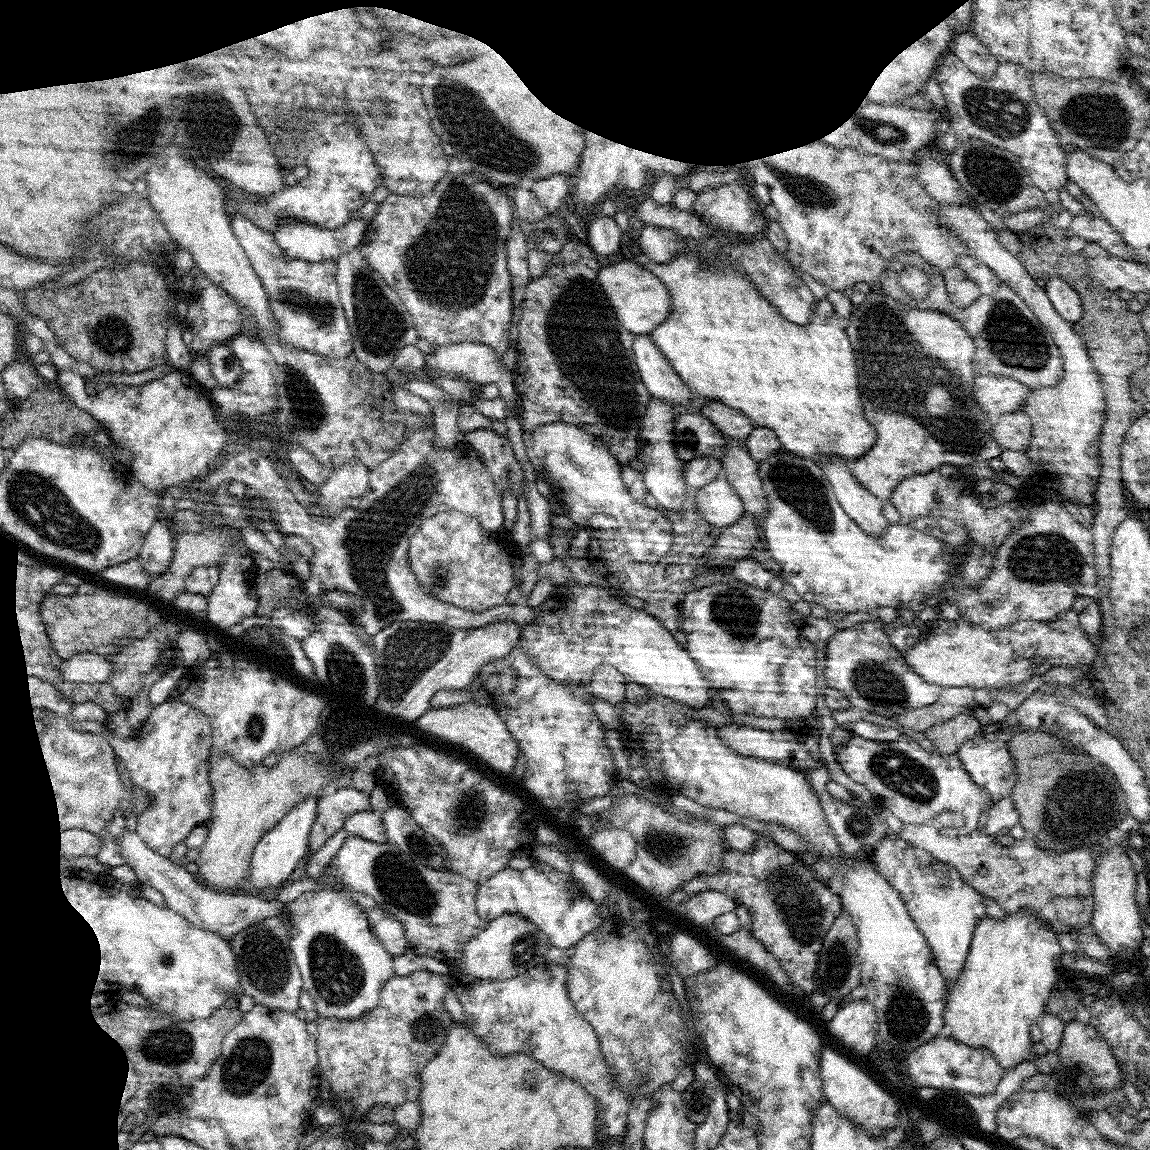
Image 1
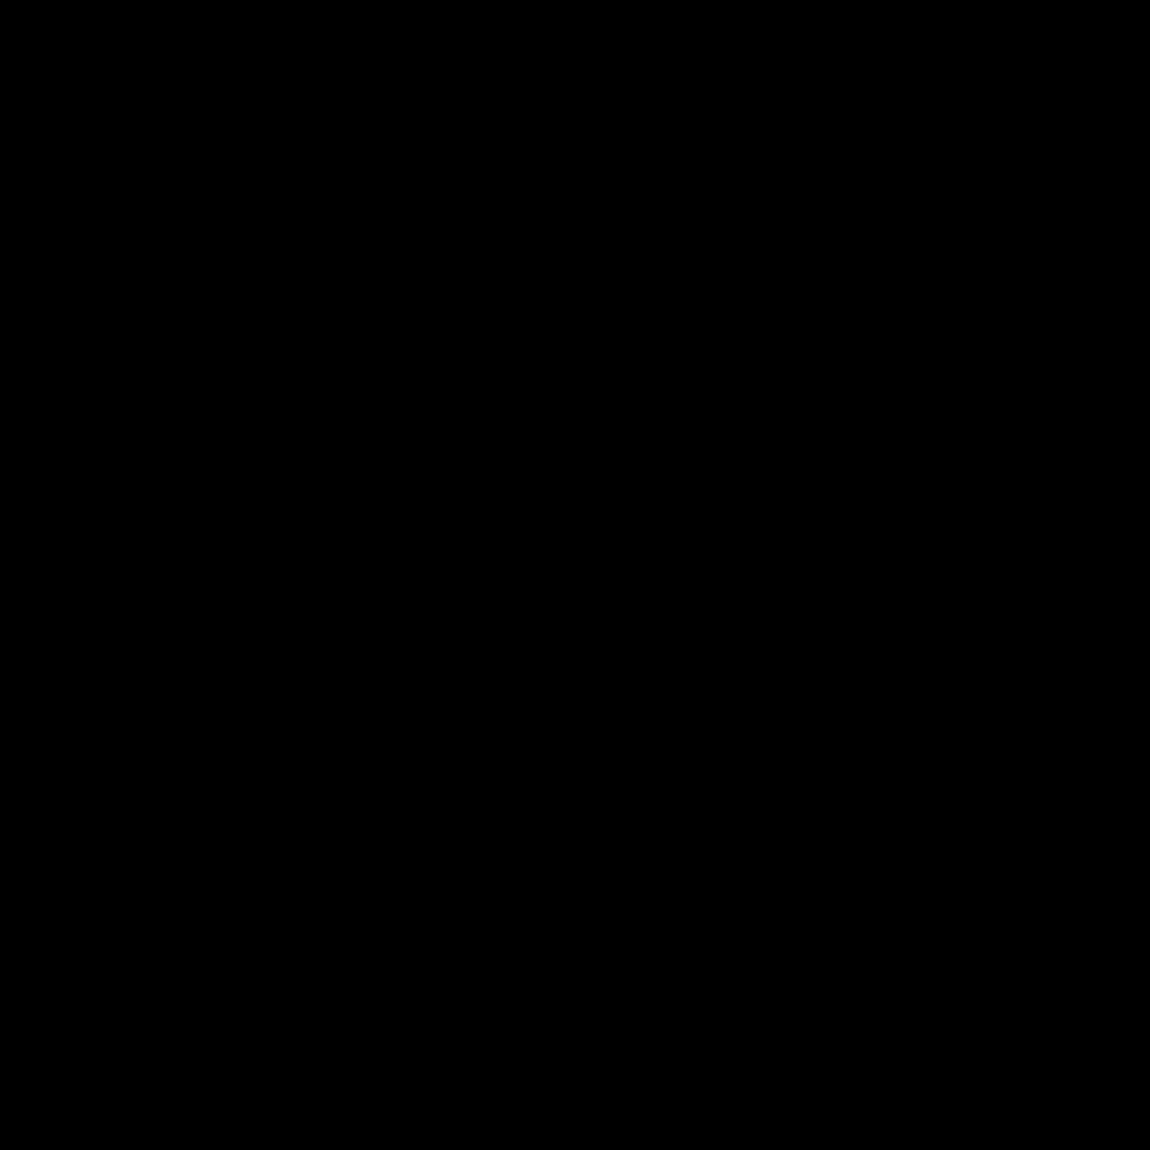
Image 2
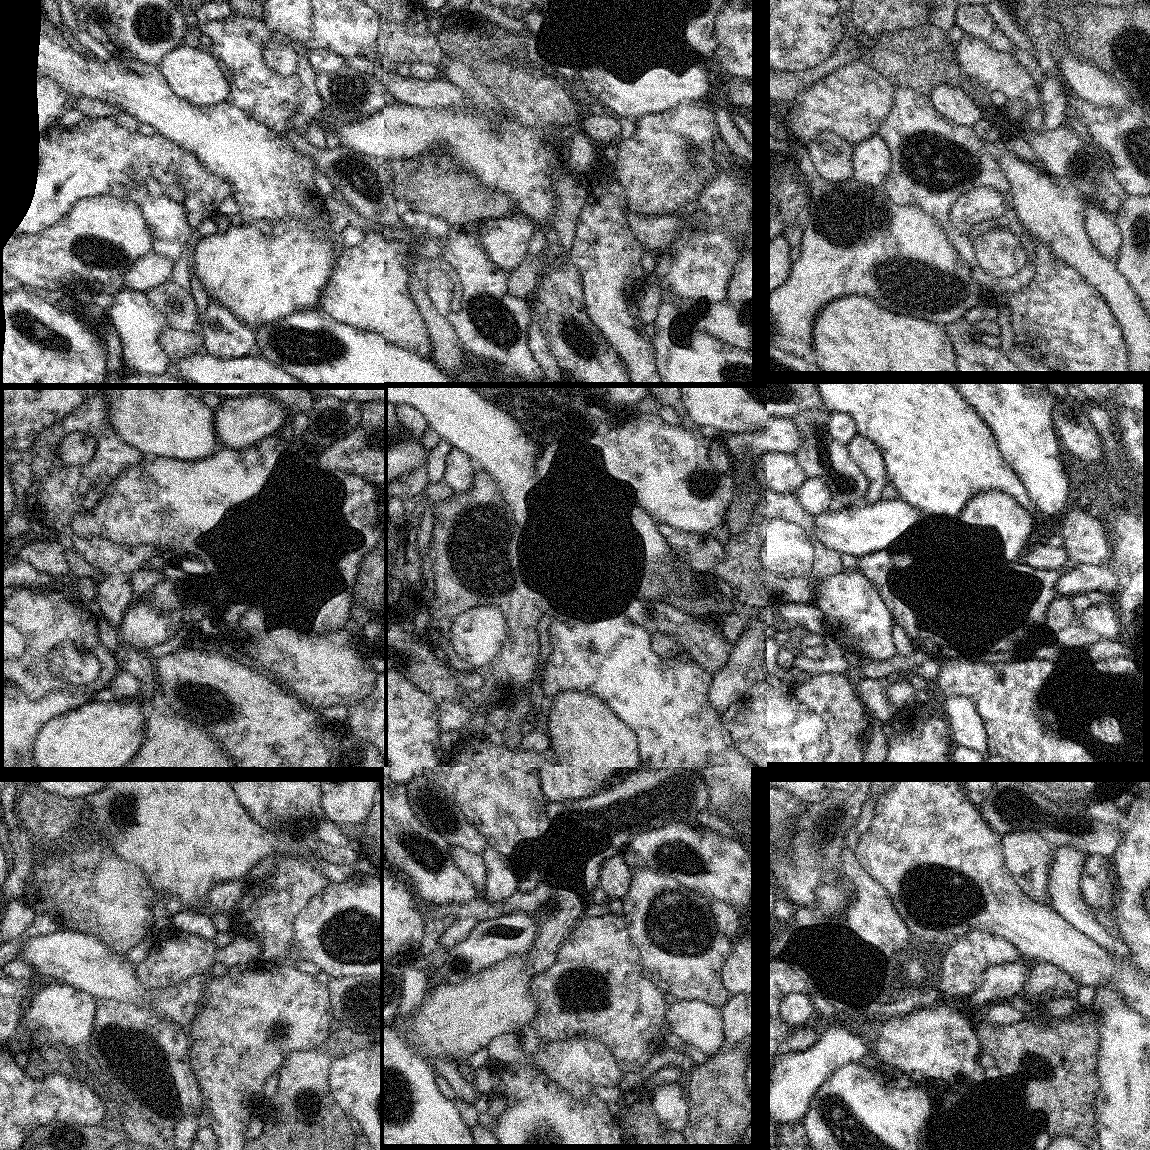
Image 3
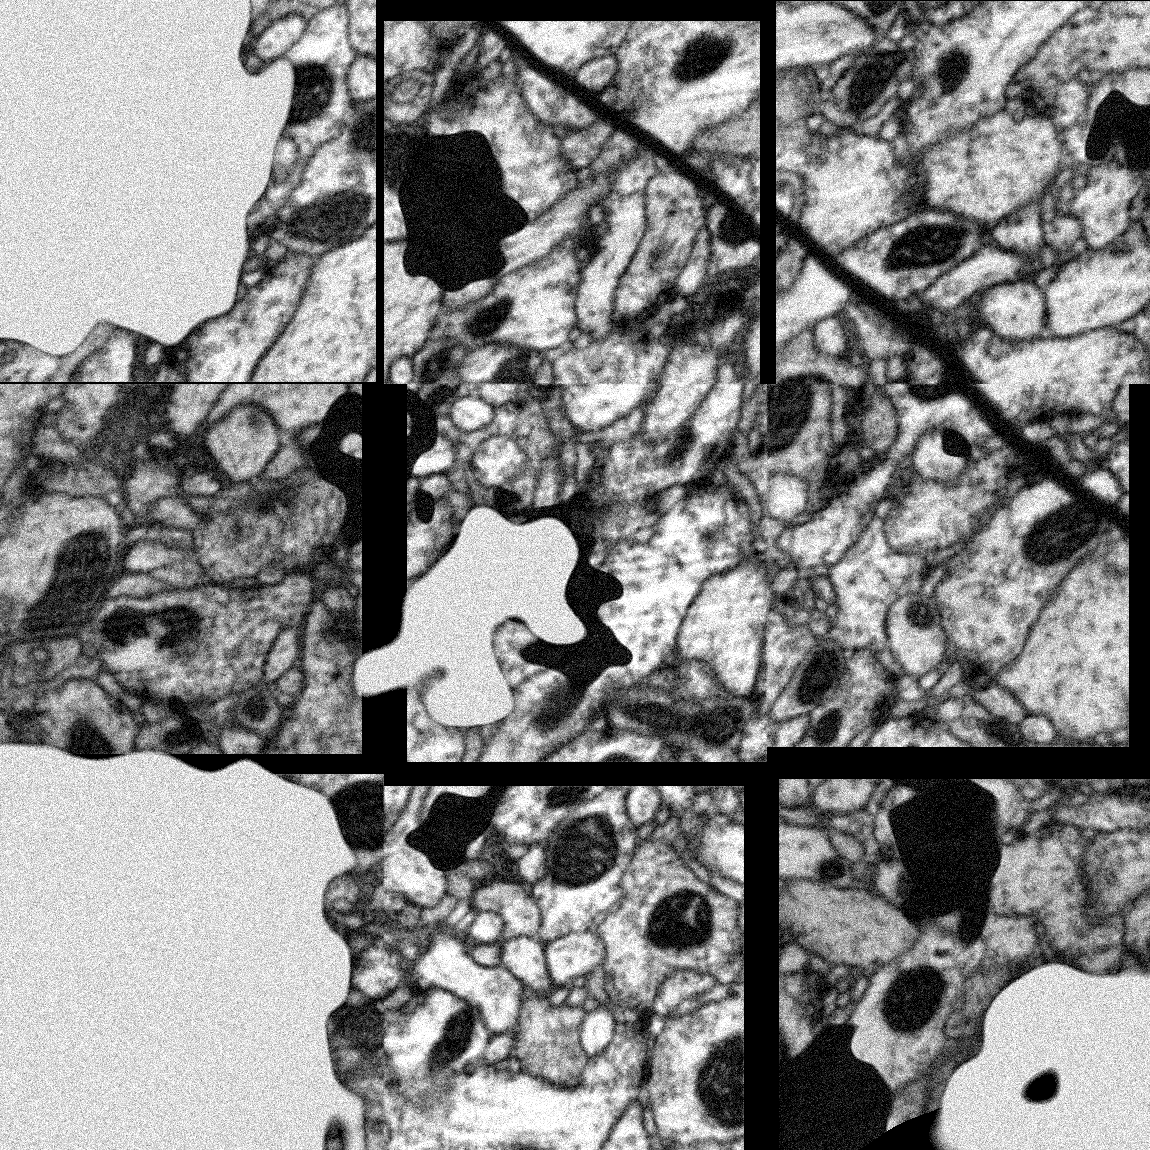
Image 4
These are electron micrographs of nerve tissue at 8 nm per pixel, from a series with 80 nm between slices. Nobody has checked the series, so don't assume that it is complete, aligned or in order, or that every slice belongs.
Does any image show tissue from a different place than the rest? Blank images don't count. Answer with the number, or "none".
none

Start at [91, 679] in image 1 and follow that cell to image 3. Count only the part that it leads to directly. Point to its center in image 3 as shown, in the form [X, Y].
[670, 1104]

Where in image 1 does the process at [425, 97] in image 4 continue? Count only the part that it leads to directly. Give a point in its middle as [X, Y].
[1012, 431]

